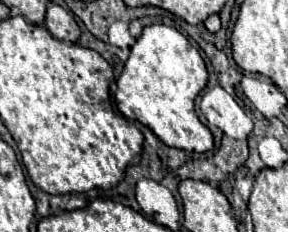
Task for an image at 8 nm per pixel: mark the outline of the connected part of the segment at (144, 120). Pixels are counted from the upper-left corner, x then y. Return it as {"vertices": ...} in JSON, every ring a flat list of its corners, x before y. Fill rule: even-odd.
{"vertices":[[149,24,133,44,117,80,115,102,125,118,149,126,167,146,189,152,207,152,213,148,213,136,195,114,195,96,205,86,207,68,189,38,173,26]]}

